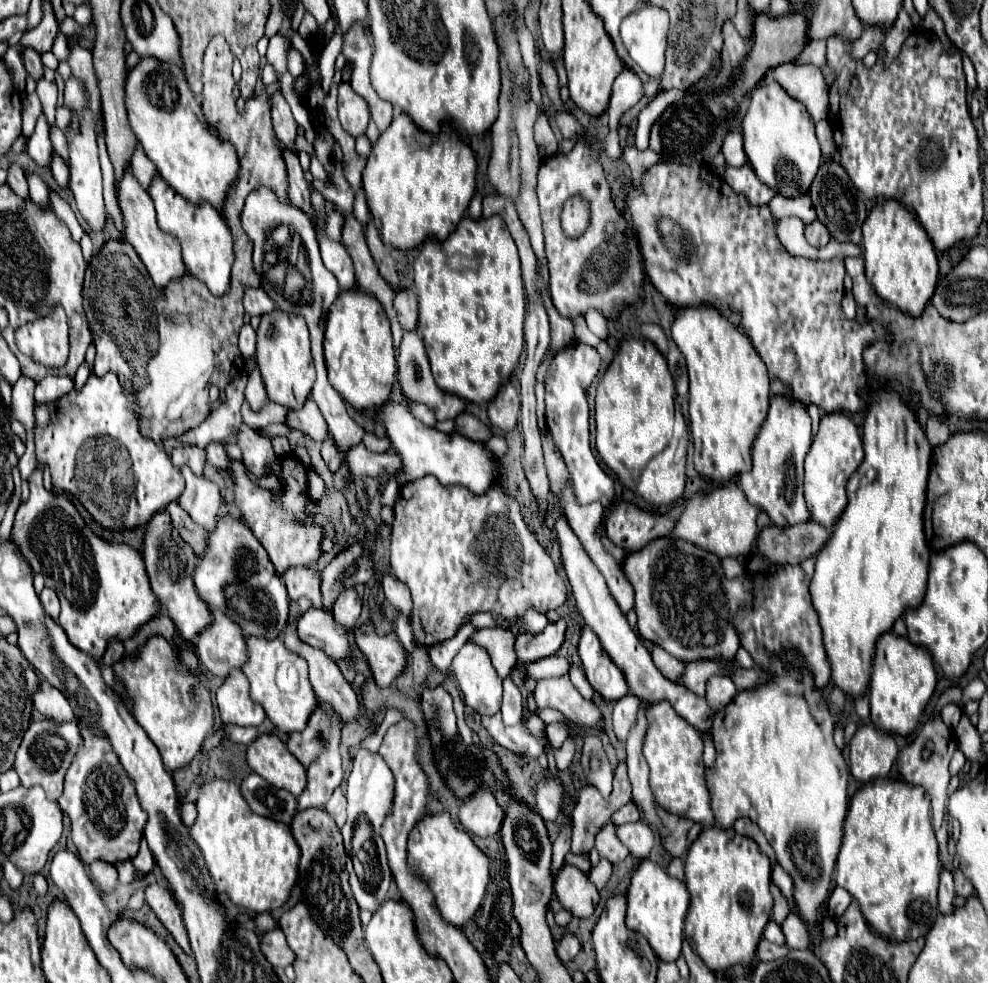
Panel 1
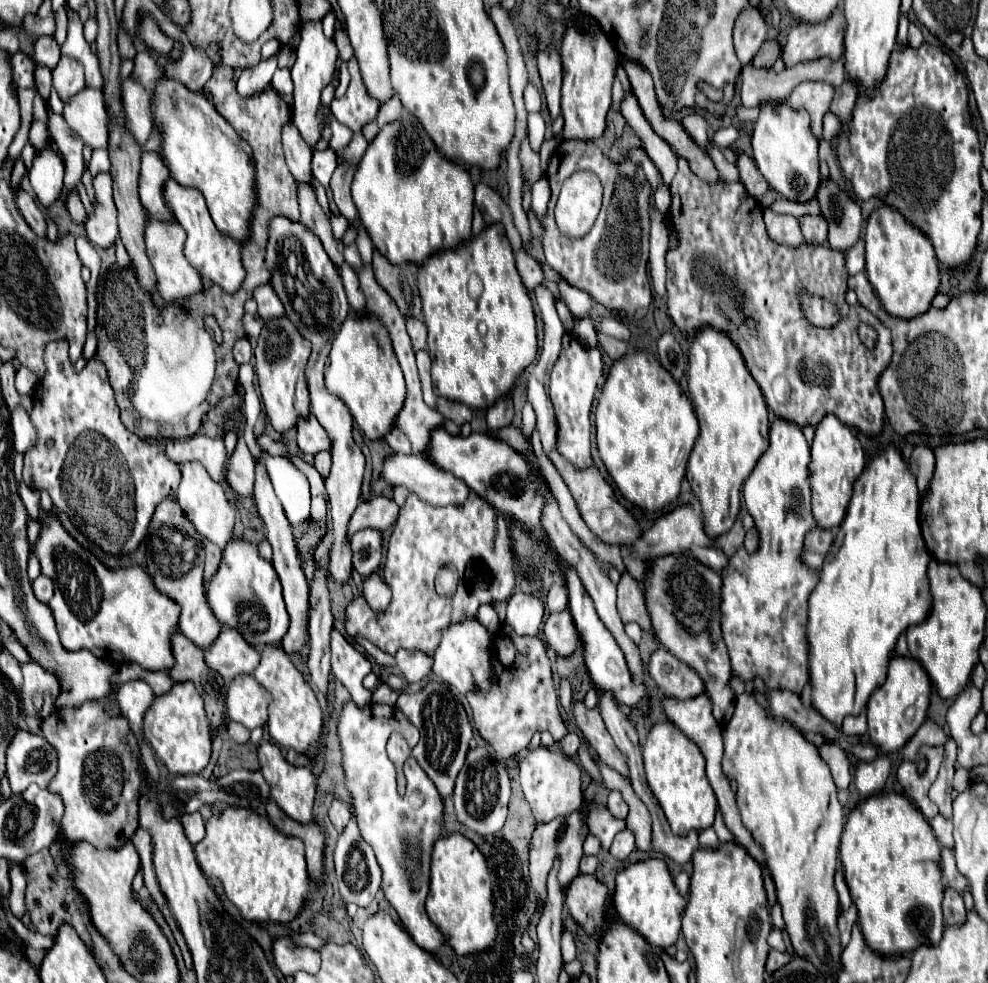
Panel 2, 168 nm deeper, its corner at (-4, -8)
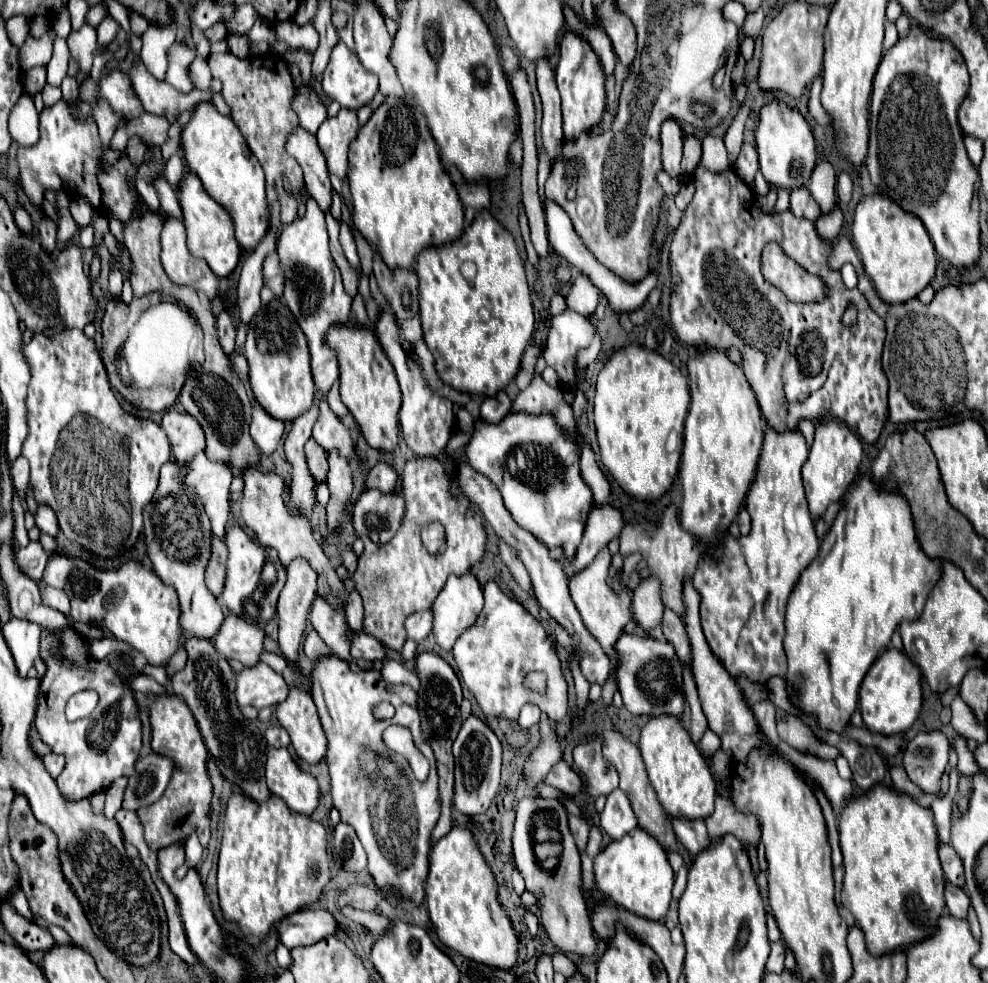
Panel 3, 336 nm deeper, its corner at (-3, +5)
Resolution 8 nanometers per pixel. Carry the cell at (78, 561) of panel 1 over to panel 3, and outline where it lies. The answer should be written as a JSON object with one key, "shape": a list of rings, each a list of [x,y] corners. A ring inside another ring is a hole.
{"shape":[[[54,553],[46,565],[42,583],[62,589],[70,597],[74,621],[96,623],[108,629],[112,635],[138,649],[150,665],[166,667],[180,647],[178,595],[154,571],[148,571],[138,561],[128,561],[114,571],[98,571],[82,559]],[[106,617],[110,617],[110,625],[106,625]]]}

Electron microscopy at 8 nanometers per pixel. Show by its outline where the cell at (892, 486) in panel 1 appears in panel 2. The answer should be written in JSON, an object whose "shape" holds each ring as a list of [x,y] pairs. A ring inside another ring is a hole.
{"shape":[[[895,444],[875,456],[853,484],[847,516],[825,558],[817,586],[809,596],[809,674],[813,684],[813,706],[831,722],[841,726],[845,716],[857,716],[869,694],[885,680],[885,670],[895,642],[909,624],[919,624],[931,610],[927,566],[931,556],[925,548],[919,524],[919,488]]]}

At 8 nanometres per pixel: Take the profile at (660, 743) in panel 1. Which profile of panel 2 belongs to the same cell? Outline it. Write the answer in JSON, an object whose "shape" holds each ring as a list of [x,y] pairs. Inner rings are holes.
{"shape":[[[665,722],[655,724],[643,746],[643,760],[647,782],[659,800],[673,834],[685,836],[691,830],[705,830],[713,826],[717,812],[717,798],[705,774],[705,758],[695,742],[691,742],[677,726]]]}

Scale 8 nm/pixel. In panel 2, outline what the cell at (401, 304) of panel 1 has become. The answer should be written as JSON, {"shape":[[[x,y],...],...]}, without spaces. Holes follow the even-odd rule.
{"shape":[[[413,316],[407,318],[407,332],[411,336],[413,350],[421,350],[421,348],[425,350],[427,348],[427,330],[419,318],[413,318]]]}

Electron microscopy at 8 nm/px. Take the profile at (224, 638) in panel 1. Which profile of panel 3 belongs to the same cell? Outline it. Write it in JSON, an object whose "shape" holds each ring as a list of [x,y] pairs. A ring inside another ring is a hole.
{"shape":[[[228,615],[214,637],[214,647],[218,653],[240,661],[244,667],[252,667],[260,661],[262,643],[264,631],[236,615]]]}

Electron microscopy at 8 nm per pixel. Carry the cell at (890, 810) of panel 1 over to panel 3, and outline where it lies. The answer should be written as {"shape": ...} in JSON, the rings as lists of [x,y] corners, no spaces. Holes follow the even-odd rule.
{"shape":[[[874,785],[862,797],[846,803],[838,819],[838,831],[844,855],[844,887],[840,901],[862,929],[868,953],[884,955],[890,951],[902,951],[912,943],[924,941],[924,937],[932,937],[938,931],[938,919],[946,909],[946,881],[938,861],[938,835],[932,811],[918,805],[906,793],[892,791],[884,785]]]}

